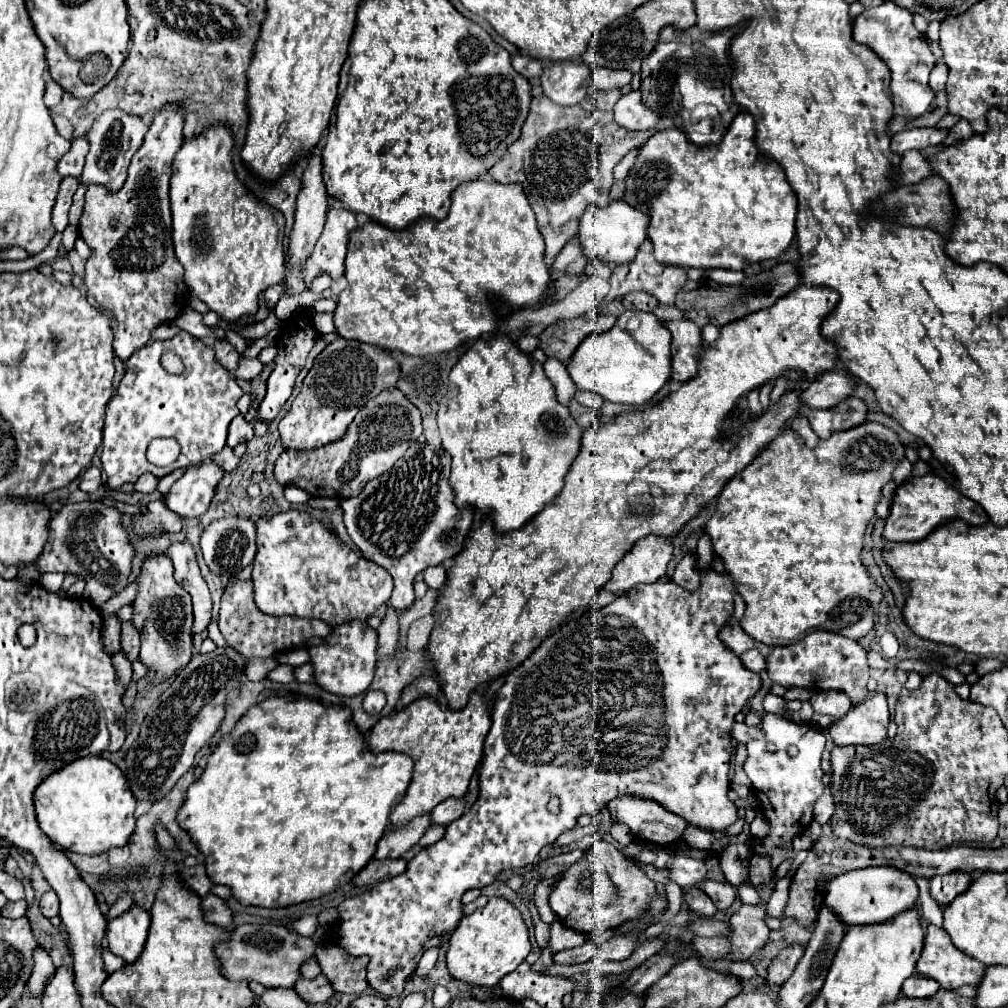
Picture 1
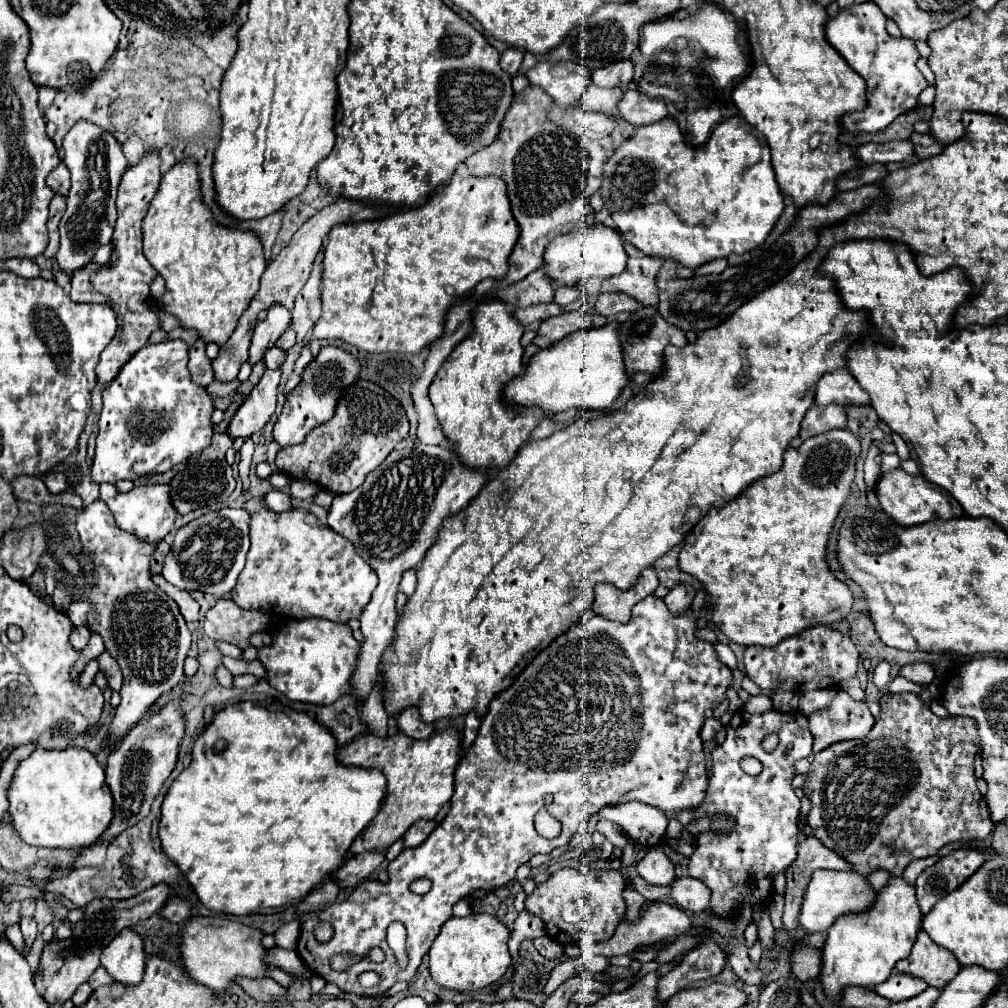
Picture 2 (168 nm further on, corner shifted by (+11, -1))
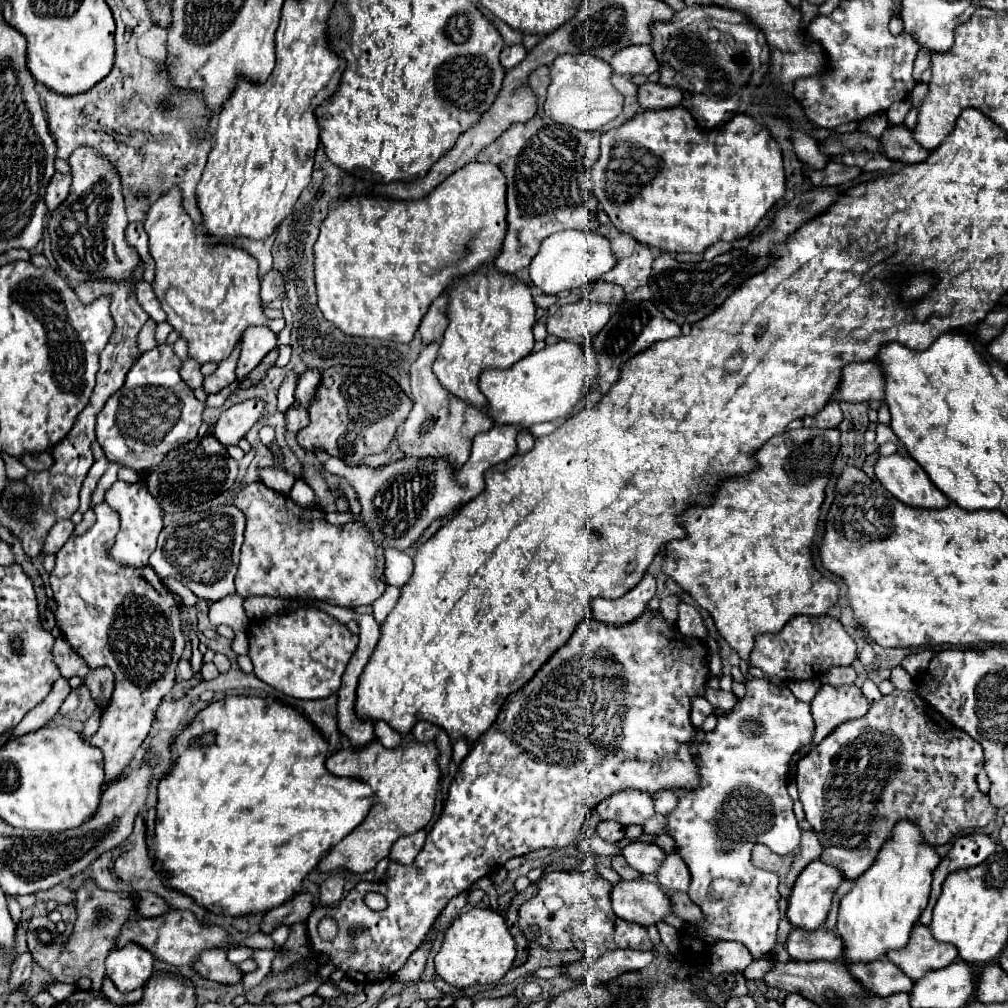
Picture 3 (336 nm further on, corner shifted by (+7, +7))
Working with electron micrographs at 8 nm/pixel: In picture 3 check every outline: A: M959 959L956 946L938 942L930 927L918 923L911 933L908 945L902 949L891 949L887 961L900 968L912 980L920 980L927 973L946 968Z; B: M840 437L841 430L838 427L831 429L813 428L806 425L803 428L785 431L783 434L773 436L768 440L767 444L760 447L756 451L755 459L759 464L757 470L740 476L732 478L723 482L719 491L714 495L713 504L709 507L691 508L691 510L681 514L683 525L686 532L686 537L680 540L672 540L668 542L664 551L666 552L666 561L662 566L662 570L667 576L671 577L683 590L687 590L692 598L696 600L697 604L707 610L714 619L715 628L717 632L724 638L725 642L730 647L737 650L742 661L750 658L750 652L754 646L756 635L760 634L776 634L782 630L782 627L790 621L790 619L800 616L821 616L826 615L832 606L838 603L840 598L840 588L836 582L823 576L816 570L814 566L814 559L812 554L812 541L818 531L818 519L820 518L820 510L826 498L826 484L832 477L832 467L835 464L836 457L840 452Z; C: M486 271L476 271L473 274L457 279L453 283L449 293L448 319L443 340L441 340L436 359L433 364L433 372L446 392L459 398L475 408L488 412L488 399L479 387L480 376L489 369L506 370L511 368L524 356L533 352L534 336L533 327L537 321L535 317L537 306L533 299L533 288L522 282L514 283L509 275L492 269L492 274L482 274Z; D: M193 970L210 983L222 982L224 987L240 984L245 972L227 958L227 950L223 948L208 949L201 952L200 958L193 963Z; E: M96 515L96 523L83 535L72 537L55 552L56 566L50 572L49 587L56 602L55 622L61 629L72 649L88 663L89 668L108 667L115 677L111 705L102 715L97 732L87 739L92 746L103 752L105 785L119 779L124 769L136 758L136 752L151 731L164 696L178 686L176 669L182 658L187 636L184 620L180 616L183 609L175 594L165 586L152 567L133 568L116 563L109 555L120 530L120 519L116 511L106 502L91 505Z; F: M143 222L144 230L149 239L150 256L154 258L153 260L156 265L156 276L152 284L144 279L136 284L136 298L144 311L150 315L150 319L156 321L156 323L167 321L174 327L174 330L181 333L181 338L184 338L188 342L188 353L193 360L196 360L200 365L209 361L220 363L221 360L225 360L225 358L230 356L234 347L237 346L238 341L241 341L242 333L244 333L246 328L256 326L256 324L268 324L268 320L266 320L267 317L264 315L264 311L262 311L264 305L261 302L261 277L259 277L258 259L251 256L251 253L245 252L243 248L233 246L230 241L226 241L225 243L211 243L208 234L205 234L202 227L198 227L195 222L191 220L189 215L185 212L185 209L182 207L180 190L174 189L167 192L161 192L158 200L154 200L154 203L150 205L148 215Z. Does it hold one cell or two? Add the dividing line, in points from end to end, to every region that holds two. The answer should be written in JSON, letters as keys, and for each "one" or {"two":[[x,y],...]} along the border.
{"A":"one","B":"one","C":"one","D":"one","E":"one","F":{"two":[[151,284],[155,298],[159,302],[166,320]]}}

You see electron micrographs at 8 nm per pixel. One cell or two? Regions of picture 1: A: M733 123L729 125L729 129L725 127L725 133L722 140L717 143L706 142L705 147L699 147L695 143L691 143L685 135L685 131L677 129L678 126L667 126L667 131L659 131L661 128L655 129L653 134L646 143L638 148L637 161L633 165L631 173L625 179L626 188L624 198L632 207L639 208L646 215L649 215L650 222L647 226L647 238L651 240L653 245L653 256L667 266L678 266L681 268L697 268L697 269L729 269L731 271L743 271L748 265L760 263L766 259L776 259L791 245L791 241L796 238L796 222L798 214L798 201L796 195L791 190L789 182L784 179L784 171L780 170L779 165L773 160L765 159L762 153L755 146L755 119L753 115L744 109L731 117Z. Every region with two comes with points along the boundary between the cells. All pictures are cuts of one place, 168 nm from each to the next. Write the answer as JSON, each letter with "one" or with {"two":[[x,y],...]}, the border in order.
{"A":"one"}

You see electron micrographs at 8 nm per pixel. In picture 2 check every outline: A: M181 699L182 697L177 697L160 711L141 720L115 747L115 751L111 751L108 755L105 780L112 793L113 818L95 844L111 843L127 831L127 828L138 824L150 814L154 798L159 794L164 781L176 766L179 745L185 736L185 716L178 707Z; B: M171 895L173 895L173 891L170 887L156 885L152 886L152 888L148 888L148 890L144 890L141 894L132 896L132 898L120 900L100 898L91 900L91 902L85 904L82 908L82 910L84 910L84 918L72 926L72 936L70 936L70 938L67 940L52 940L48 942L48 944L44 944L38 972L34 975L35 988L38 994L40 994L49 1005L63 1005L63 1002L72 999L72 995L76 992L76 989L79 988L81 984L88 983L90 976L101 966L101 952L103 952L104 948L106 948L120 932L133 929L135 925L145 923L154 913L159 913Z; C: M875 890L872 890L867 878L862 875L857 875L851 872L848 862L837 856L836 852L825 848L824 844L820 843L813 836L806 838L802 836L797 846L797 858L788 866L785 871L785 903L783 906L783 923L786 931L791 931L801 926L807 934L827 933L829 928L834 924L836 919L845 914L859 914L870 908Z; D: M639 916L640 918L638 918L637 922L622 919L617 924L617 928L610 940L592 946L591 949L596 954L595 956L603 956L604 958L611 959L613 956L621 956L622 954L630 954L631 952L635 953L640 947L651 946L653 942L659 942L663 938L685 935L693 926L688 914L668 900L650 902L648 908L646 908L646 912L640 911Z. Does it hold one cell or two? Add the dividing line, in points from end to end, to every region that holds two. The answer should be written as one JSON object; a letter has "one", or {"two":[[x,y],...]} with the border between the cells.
{"A":"one","B":"one","C":{"two":[[850,871],[820,868],[811,875],[803,891],[797,915],[799,925]]},"D":"one"}

